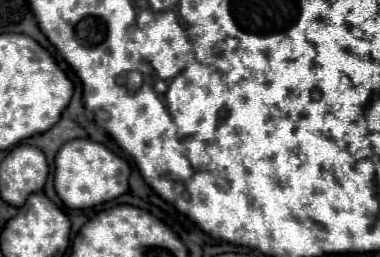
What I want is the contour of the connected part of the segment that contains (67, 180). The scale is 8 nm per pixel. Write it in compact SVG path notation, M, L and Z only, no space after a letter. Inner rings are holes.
M74 139L60 147L54 161L54 187L68 209L88 209L128 191L128 161L90 139Z

